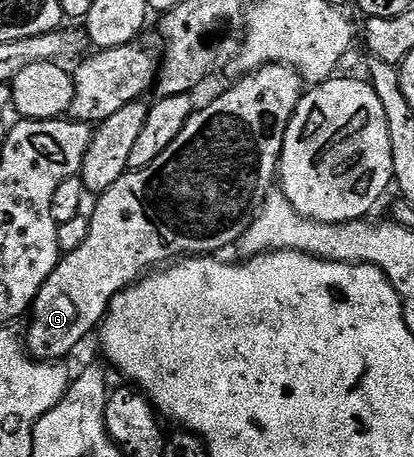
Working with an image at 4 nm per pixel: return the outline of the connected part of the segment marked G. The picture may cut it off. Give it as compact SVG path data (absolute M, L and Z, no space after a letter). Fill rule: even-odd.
M268 64L247 72L245 75L242 75L242 78L231 89L224 90L215 101L208 102L203 109L202 106L195 108L194 113L188 119L188 123L184 123L184 128L180 130L180 135L176 135L176 139L172 139L172 143L168 143L168 147L164 147L164 151L160 151L160 155L156 155L156 159L152 159L152 163L148 163L148 167L130 169L120 179L116 179L116 183L112 183L112 187L108 187L108 191L97 194L95 201L98 202L94 205L94 214L89 214L86 234L80 243L80 247L69 250L59 260L58 266L52 271L52 275L48 275L48 279L44 279L44 287L40 287L34 304L28 310L30 326L26 329L26 337L24 333L24 348L26 352L35 361L61 362L63 359L66 359L62 357L68 356L93 329L95 332L101 326L106 316L106 308L109 307L111 299L117 293L122 292L123 289L130 288L147 271L153 270L155 267L165 266L175 259L214 255L219 252L217 249L226 249L229 245L231 248L231 246L239 241L244 231L250 226L250 222L254 220L254 214L261 209L263 202L266 201L266 196L272 187L270 183L273 179L275 182L275 179L279 176L284 135L288 131L288 123L300 103L303 92L304 82L302 77L290 65Z

